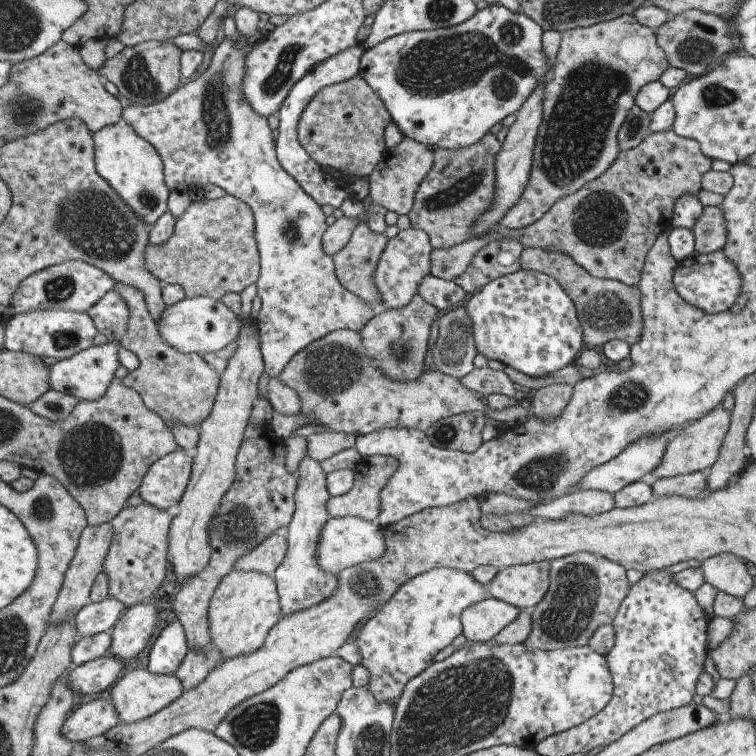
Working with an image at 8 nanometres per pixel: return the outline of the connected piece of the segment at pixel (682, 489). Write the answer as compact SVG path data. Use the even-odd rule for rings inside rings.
M695 471L686 475L675 475L654 480L651 484L654 498L660 496L699 497L706 490L707 471Z

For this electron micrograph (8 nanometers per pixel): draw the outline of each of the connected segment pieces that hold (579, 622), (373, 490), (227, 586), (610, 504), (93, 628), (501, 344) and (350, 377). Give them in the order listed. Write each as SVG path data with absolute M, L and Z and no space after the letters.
M585 551L551 559L548 563L548 587L543 598L529 611L531 626L523 644L529 650L542 651L585 646L598 626L612 624L630 590L626 570Z
M390 456L362 457L357 464L351 490L331 497L326 502L329 516L359 517L373 522L380 513L380 492L398 467L398 460Z
M229 571L210 596L206 619L211 646L224 661L250 655L265 640L271 627L280 619L278 594L271 577L253 571Z
M583 489L563 495L547 504L534 506L527 514L543 520L560 519L569 513L594 515L614 507L614 494L597 489Z
M113 598L98 603L88 602L74 616L77 638L109 630L124 610L124 604Z
M519 269L510 275L497 277L468 296L463 307L471 323L476 354L489 360L498 360L525 376L539 377L556 372L560 379L575 362L581 348L584 348L582 330L573 303L559 284L546 274Z
M337 329L310 342L287 361L276 380L292 388L299 395L300 412L308 424L327 426L331 431L338 433L366 435L382 428L417 429L423 433L431 424L442 418L475 411L482 412L491 422L504 423L506 427L522 424L527 417L526 409L518 404L503 410L488 409L482 398L467 390L457 379L432 369L425 368L413 380L396 381L386 377L366 355L359 333L351 329Z

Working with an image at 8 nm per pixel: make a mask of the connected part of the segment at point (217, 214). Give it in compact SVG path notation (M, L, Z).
M223 195L216 199L203 197L191 201L183 213L174 219L173 230L162 244L147 245L144 252L146 269L152 272L162 284L181 286L184 298L209 297L219 301L223 295L239 293L253 284L260 269L258 250L254 241L254 218L249 207L238 198Z

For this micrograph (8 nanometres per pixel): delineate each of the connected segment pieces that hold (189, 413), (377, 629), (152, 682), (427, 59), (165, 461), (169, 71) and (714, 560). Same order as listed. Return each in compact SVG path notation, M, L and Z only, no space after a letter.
M115 282L113 289L122 296L129 313L120 346L130 350L138 358L137 368L128 371L120 380L122 385L135 391L143 404L157 414L170 431L176 423L196 428L210 413L220 375L198 354L180 353L165 344L138 289Z
M434 568L415 575L411 580L402 584L390 599L377 609L377 612L362 623L354 633L353 643L361 654L359 664L367 669L370 680L365 688L378 700L391 704L399 698L403 687L409 680L422 673L431 663L434 656L442 648L451 645L451 640L462 633L460 614L474 602L479 602L482 596L482 586L475 582L470 573L455 569Z
M141 668L121 674L121 678L109 690L109 700L119 722L134 723L171 704L182 691L182 686L174 675L158 675Z
M497 3L489 5L486 8L478 10L471 18L452 27L433 29L430 31L413 31L393 35L382 40L373 48L363 51L359 59L359 73L365 79L365 82L377 93L377 96L383 101L390 122L393 123L404 137L409 137L428 149L451 149L452 151L465 148L475 144L483 135L489 132L493 124L503 120L508 114L513 114L519 110L523 101L531 94L531 91L539 84L547 82L545 74L549 72L548 62L543 56L541 50L542 28L535 24L535 21L527 18L523 13L514 13L507 10L504 6Z
M179 447L150 464L137 487L143 504L165 511L178 503L187 486L191 467L192 455Z
M150 40L124 46L115 56L109 57L98 70L101 80L115 85L118 94L133 102L147 106L169 96L177 88L180 76L179 57L183 51L171 40Z
M719 553L706 558L700 566L704 582L711 584L717 591L743 598L753 584L746 565L731 553Z

